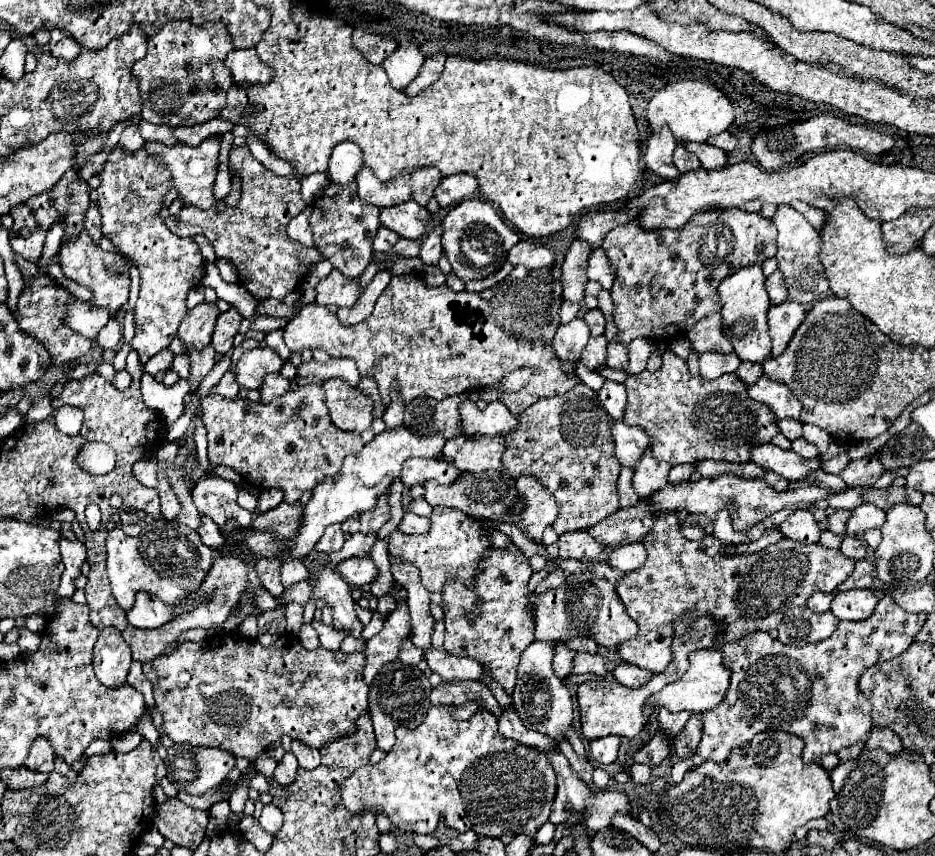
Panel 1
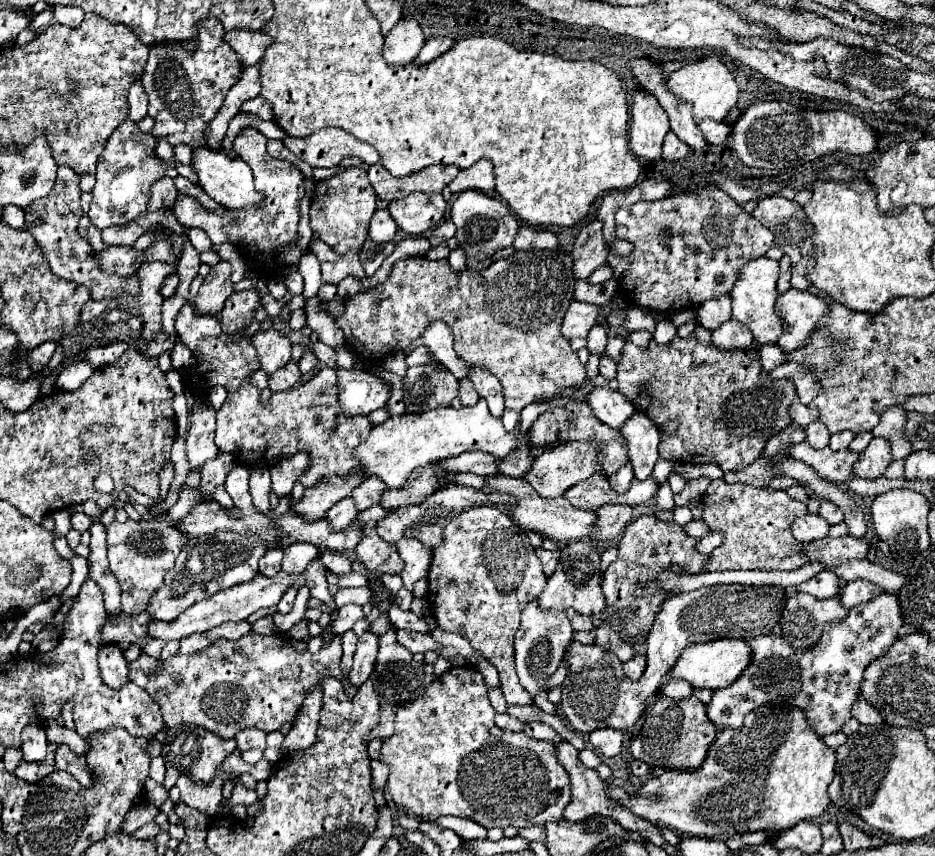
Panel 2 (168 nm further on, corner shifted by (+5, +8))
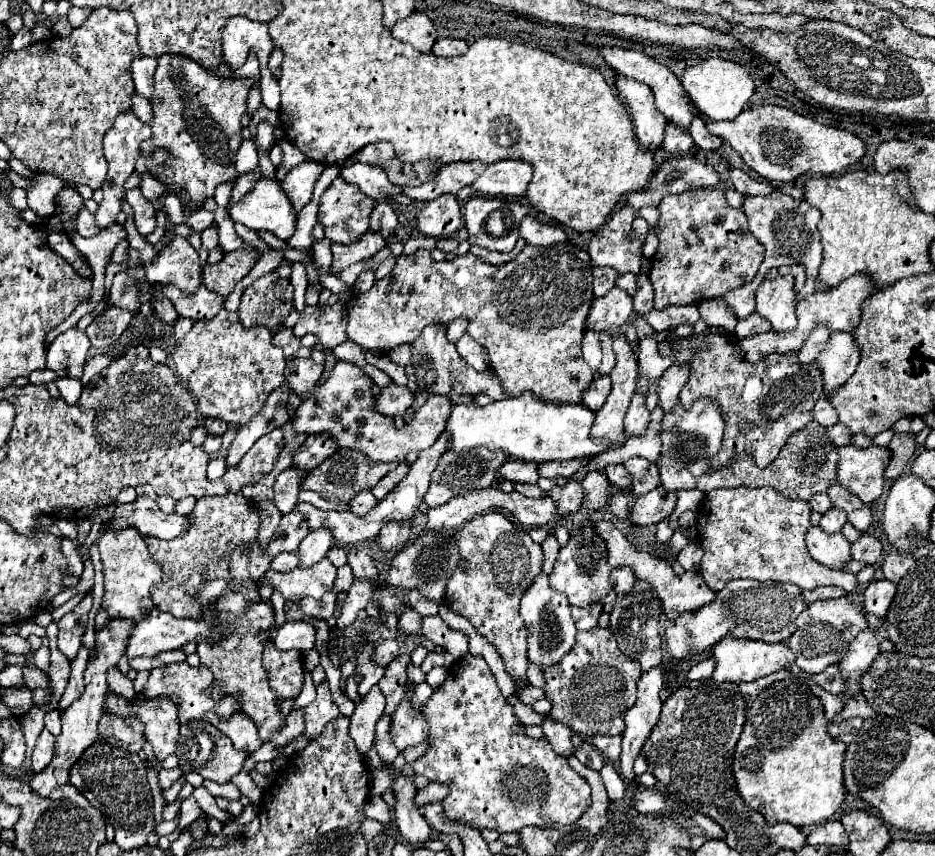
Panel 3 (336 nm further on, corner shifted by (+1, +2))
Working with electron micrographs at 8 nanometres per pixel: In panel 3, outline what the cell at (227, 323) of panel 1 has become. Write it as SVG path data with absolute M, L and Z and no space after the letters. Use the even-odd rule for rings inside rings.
M276 272L258 278L252 286L248 286L240 298L238 318L244 328L250 326L278 326L288 312L292 310L294 288L290 280L282 280ZM278 302L278 306L276 306Z

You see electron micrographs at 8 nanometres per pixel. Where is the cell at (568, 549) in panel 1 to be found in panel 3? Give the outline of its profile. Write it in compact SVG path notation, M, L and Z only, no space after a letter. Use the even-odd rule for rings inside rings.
M662 486L638 496L630 508L630 522L638 526L658 524L660 520L668 518L676 506L676 494L666 492Z

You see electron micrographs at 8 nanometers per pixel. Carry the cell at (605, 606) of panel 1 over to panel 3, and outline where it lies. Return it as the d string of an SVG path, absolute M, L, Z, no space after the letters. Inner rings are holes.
M590 522L582 524L582 528L570 536L568 544L560 548L558 562L554 566L554 572L550 574L550 586L556 592L566 594L570 606L578 608L588 608L592 604L600 604L600 600L612 590L612 584L608 580L610 576L610 566L608 566L608 552L604 550L604 542L592 534Z

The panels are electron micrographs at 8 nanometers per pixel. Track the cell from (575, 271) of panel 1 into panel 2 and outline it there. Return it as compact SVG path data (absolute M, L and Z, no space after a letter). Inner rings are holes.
M592 220L586 228L580 230L572 248L574 276L588 278L596 268L606 264L606 256L608 256L608 246L602 238L602 222Z

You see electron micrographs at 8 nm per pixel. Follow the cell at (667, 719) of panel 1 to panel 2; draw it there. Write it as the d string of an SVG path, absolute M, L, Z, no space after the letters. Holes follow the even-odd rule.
M668 680L666 686L662 688L662 694L664 696L672 696L674 700L682 700L682 698L688 698L692 694L692 686L688 686L686 680Z

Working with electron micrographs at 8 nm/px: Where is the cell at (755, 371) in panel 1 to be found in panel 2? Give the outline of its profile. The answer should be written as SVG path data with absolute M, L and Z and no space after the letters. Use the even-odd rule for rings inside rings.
M762 344L762 348L758 348L758 352L760 352L760 364L768 372L788 360L786 350L782 350L778 344Z

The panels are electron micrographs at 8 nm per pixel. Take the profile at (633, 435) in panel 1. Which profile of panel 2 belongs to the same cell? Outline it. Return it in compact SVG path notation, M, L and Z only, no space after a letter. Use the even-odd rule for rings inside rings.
M594 388L588 396L588 404L600 422L616 430L620 430L622 424L634 414L632 404L628 404L628 400L612 388Z

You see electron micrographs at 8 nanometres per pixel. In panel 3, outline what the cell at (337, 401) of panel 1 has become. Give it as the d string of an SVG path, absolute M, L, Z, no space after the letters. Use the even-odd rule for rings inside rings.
M384 386L380 394L374 396L374 410L384 416L402 416L406 408L412 406L412 394L406 386Z

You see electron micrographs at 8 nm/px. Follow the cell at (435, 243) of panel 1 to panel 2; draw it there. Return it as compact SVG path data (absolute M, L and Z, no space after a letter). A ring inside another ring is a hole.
M446 220L446 222L440 224L436 230L432 230L432 234L430 234L428 240L430 240L432 246L438 246L438 244L450 240L454 234L456 234L456 226L452 224L452 220Z

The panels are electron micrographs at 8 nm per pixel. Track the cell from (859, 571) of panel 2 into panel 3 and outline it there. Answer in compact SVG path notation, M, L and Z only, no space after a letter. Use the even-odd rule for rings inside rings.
M720 488L706 494L698 508L696 532L704 548L700 576L712 590L722 590L734 578L774 580L796 584L802 590L818 586L840 586L846 592L858 588L852 572L832 570L808 554L802 538L810 528L810 506L802 500L790 500L772 488Z

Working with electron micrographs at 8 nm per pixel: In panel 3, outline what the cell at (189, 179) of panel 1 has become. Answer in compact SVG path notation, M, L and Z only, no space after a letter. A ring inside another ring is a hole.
M258 178L250 192L246 192L238 202L228 204L228 214L234 222L240 222L252 230L268 230L280 240L288 240L296 230L296 212L292 210L284 192L280 192L278 180L274 178Z

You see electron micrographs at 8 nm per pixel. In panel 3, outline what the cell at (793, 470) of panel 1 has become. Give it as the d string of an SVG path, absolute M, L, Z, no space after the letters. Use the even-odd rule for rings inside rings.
M842 446L838 448L838 456L836 482L856 494L864 504L876 502L884 488L882 472L890 458L888 448L870 446L858 450L854 446Z

